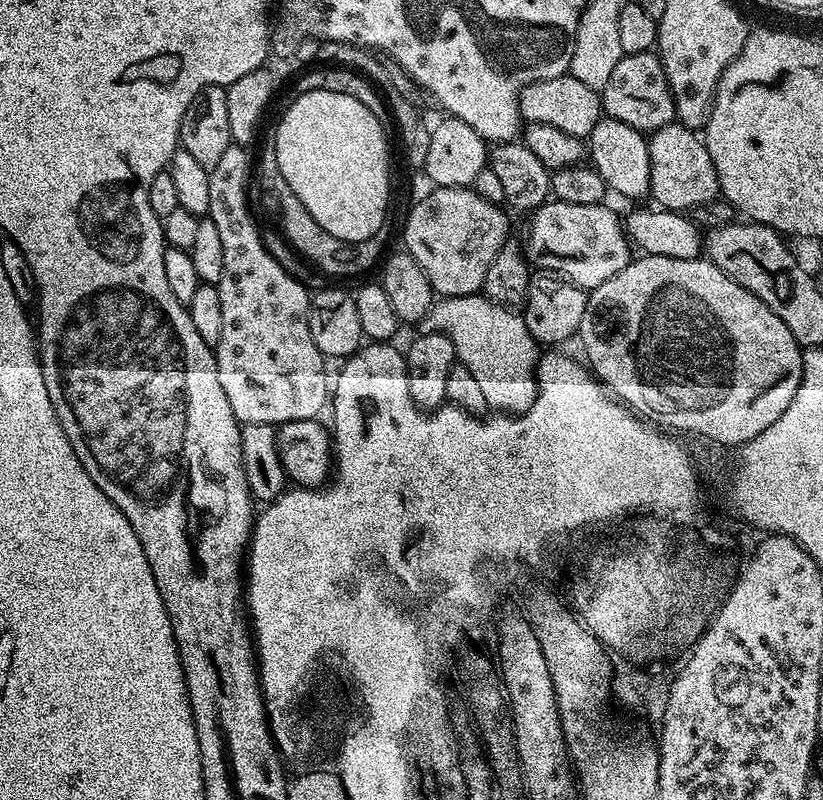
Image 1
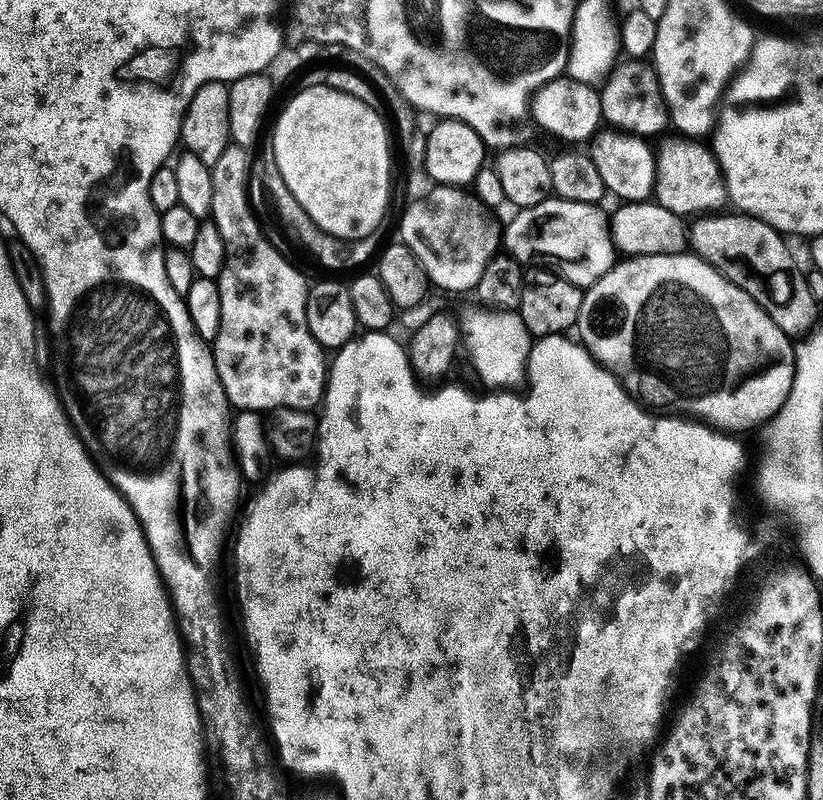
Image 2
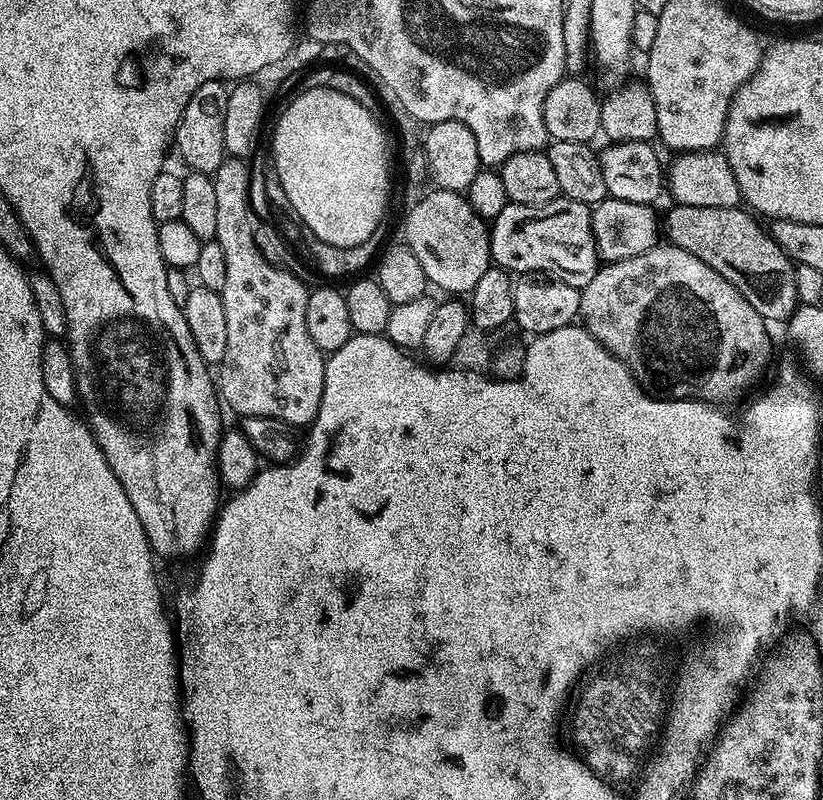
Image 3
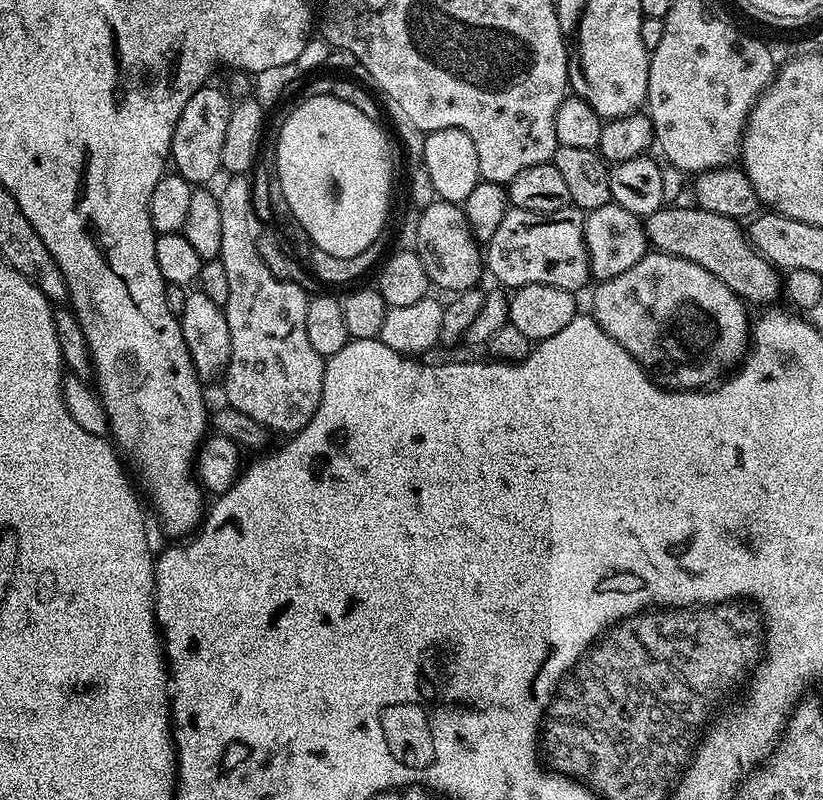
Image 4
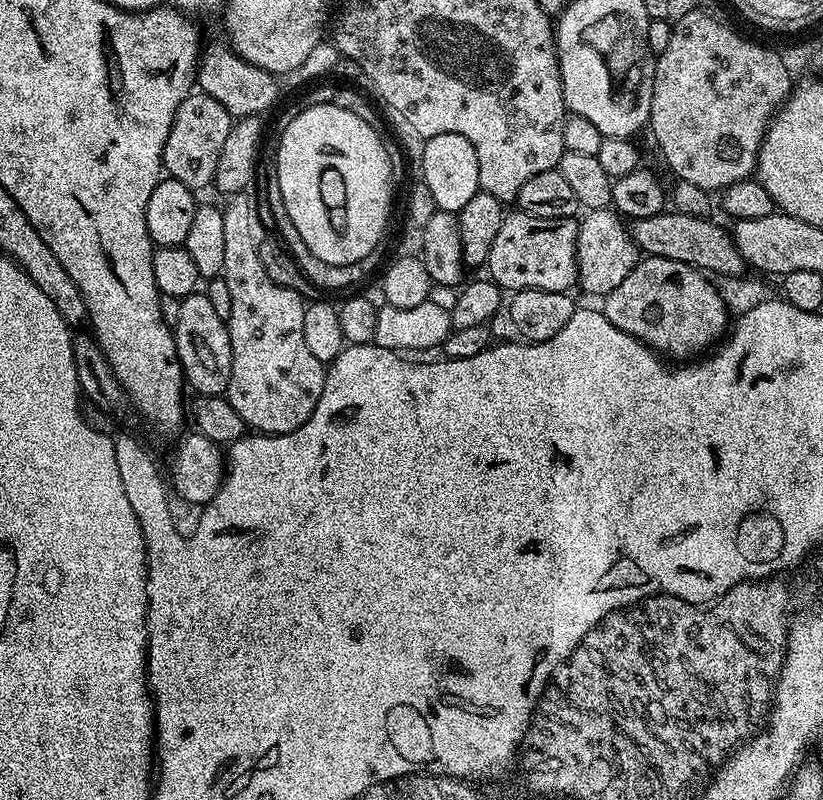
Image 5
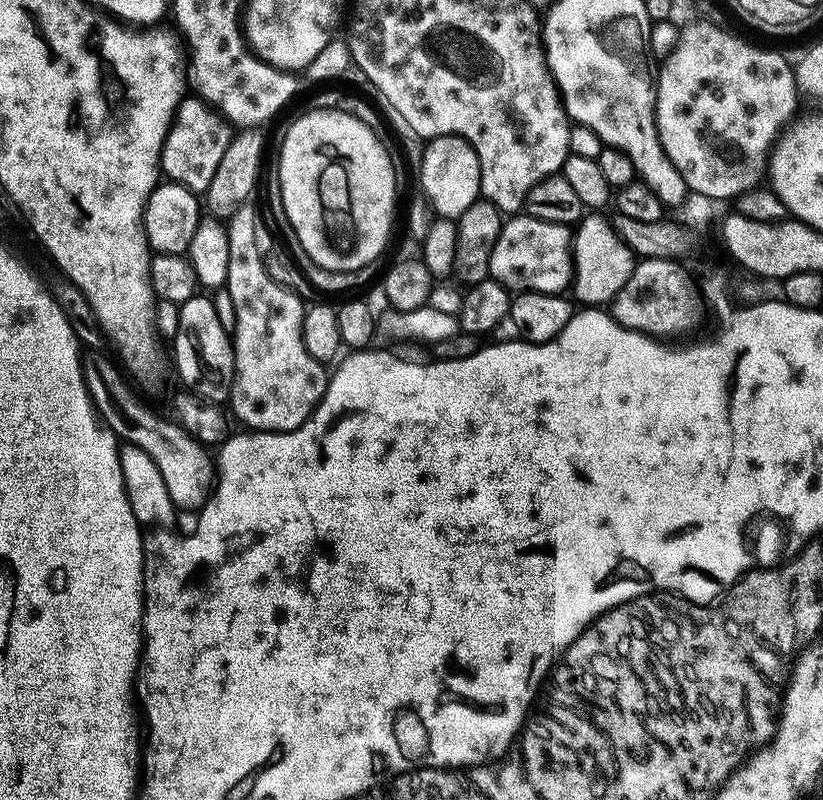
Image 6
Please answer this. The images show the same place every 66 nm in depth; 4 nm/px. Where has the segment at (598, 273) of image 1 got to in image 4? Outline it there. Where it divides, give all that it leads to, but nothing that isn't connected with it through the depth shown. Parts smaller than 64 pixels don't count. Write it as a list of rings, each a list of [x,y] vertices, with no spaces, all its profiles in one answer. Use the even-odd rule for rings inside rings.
[[[575,206],[553,212],[531,212],[509,207],[502,226],[486,242],[486,272],[508,290],[527,284],[558,286],[573,294],[590,280],[584,241],[585,213]]]

